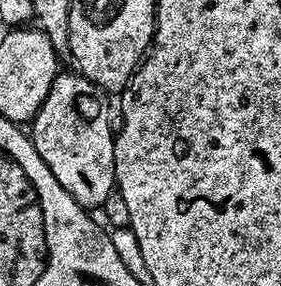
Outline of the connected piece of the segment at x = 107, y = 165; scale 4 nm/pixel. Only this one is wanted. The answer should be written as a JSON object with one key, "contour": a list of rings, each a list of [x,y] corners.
{"contour":[[[58,73],[49,95],[31,122],[31,139],[38,155],[73,200],[83,209],[97,210],[116,187],[115,132],[99,98],[98,87],[82,74],[70,73]]]}

